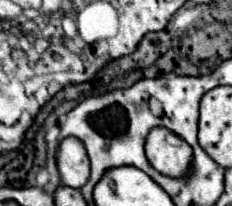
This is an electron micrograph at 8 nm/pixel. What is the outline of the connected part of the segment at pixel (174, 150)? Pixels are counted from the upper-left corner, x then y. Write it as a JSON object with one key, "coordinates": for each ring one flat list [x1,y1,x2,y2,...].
{"coordinates":[[153,127,145,139,145,155,149,163,169,177,181,177,189,171,191,147,173,131]]}

